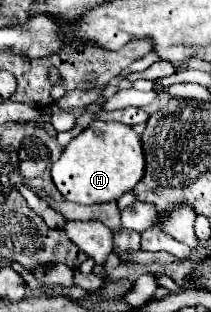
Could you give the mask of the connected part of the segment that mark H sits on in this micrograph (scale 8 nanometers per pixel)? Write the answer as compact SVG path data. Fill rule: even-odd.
M92 121L78 137L74 137L60 159L52 165L52 179L58 191L74 203L94 205L116 201L144 177L144 151L140 135L118 121Z

